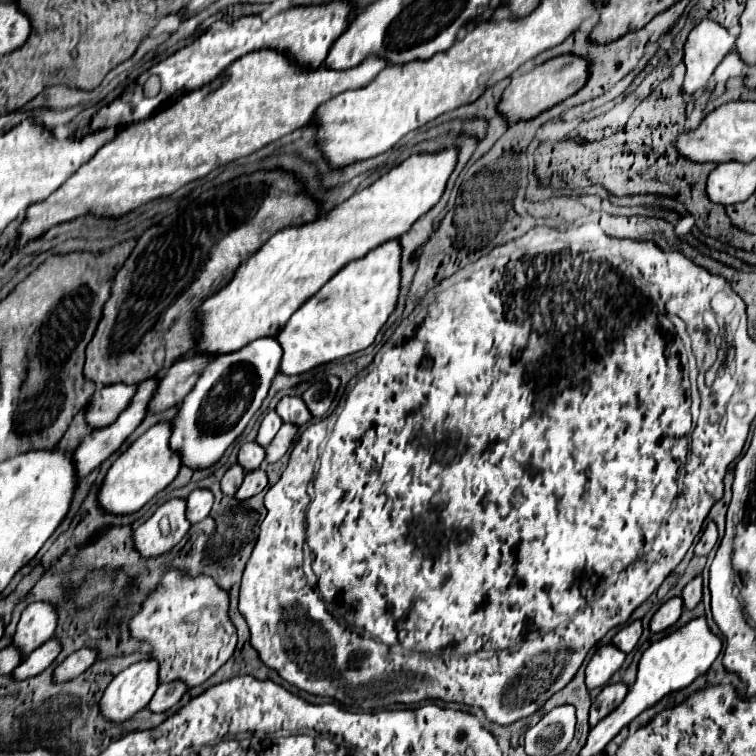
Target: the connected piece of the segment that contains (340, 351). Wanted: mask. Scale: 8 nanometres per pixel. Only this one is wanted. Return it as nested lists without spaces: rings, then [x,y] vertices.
[[[400,239],[390,241],[390,245],[374,249],[370,257],[346,265],[342,273],[334,275],[334,281],[328,281],[318,291],[318,297],[310,297],[310,301],[306,301],[306,305],[302,305],[302,309],[298,309],[278,333],[278,341],[284,349],[280,371],[286,375],[300,375],[312,367],[342,359],[372,345],[400,295],[400,259]]]

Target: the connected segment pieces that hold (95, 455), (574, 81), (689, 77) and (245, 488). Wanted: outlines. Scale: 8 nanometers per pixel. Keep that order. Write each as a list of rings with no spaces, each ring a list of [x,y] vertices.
[[[156,377],[142,381],[142,383],[138,385],[138,389],[136,389],[136,395],[134,395],[132,401],[130,401],[130,405],[118,415],[118,419],[116,419],[112,425],[102,427],[102,429],[94,429],[88,437],[84,437],[84,441],[82,441],[82,443],[78,445],[78,449],[74,451],[74,461],[76,461],[76,467],[78,467],[78,477],[86,477],[92,469],[96,469],[102,461],[106,461],[106,459],[128,439],[128,435],[144,421],[144,417],[148,415],[150,397],[154,397],[158,383],[160,383],[160,381],[158,381]]]
[[[564,53],[562,57],[552,57],[550,61],[544,61],[542,65],[538,65],[534,71],[530,71],[526,75],[520,75],[520,77],[514,75],[510,85],[502,93],[498,109],[508,117],[510,123],[514,123],[518,119],[532,119],[532,117],[540,115],[542,111],[562,103],[570,95],[578,93],[586,85],[588,77],[590,77],[590,61],[586,61],[586,57],[578,57],[574,53]]]
[[[700,21],[688,35],[684,45],[686,63],[686,91],[704,89],[716,65],[734,49],[736,37],[730,35],[716,21]]]
[[[254,469],[254,471],[248,471],[246,477],[244,477],[244,483],[240,485],[236,497],[240,501],[244,499],[250,499],[252,495],[260,493],[264,487],[268,485],[268,477],[266,477],[266,471],[264,469]]]

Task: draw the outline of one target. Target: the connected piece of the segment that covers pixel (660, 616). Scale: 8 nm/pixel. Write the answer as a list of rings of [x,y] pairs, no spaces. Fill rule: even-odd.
[[[672,597],[670,601],[666,601],[658,611],[656,615],[652,617],[650,621],[650,631],[652,633],[660,633],[668,627],[672,627],[682,615],[682,599],[680,597]]]

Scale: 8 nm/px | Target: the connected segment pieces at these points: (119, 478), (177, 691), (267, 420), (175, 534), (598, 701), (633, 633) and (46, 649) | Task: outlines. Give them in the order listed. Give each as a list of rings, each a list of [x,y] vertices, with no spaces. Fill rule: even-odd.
[[[160,421],[154,427],[150,427],[142,437],[138,437],[110,467],[98,495],[100,507],[106,509],[108,513],[118,515],[134,513],[142,509],[166,485],[170,485],[182,467],[182,459],[178,457],[176,451],[168,447],[168,441],[170,441],[170,421]]]
[[[182,681],[160,683],[158,691],[154,693],[154,697],[152,697],[150,705],[148,705],[148,709],[152,713],[164,713],[164,711],[168,711],[170,707],[174,707],[180,701],[180,697],[186,693],[186,689],[188,687]]]
[[[270,411],[270,413],[262,419],[262,425],[260,425],[260,431],[258,431],[256,441],[258,441],[262,447],[270,445],[270,441],[274,439],[274,435],[278,433],[280,427],[282,427],[282,419],[276,415],[276,411]]]
[[[174,497],[160,505],[156,513],[134,531],[134,547],[144,555],[160,555],[172,549],[190,529],[186,521],[186,499]]]
[[[624,683],[606,685],[590,707],[590,727],[596,727],[598,721],[602,721],[610,711],[614,711],[624,701],[626,693],[628,693],[628,687]]]
[[[636,619],[636,621],[624,625],[624,627],[612,637],[612,643],[614,643],[618,649],[622,649],[624,653],[630,653],[630,651],[636,647],[636,643],[640,641],[640,637],[642,637],[642,621]]]
[[[52,637],[44,645],[40,645],[36,651],[26,655],[22,659],[22,663],[18,665],[18,669],[14,669],[14,673],[10,673],[10,677],[18,677],[18,681],[24,681],[26,677],[38,675],[38,673],[42,673],[56,659],[58,653],[60,653],[60,645]]]

